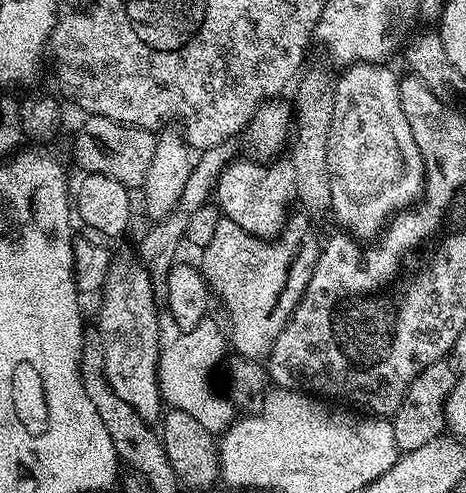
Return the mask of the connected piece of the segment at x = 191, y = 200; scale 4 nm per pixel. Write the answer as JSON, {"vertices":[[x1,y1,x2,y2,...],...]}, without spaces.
{"vertices":[[220,145,218,147,205,148,195,159,192,165,192,170,182,190,182,195,179,199,178,206,166,218,159,222,153,223,150,227,150,232,146,233,138,244,137,260,147,270,148,276,152,278,152,286,156,294,157,307,165,307,168,302,168,278,169,272,172,270,177,261,177,254,180,244,185,241,185,232,190,221,190,216,201,206,206,204,213,193,217,178,221,174,227,163,229,163,229,149]]}

